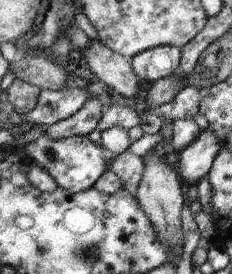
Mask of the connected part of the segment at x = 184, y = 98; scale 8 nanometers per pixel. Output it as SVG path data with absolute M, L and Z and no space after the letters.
M187 85L173 98L173 101L163 104L158 108L147 109L165 121L193 119L200 108L200 93L195 86Z

